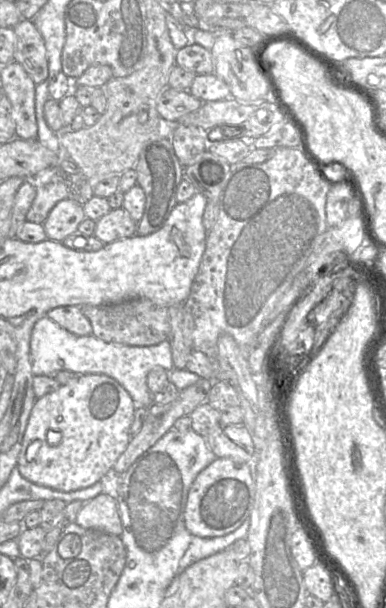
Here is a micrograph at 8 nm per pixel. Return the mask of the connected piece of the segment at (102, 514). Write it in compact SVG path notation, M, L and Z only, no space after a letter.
M101 493L85 502L79 511L76 524L85 528L121 536L122 522L116 499L109 494Z

